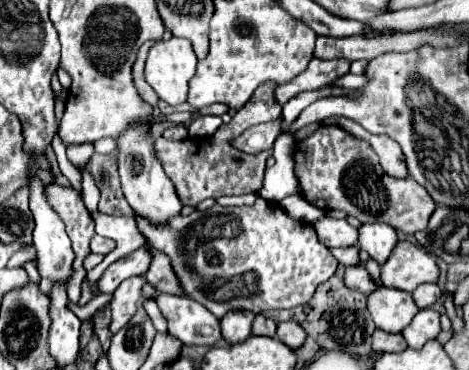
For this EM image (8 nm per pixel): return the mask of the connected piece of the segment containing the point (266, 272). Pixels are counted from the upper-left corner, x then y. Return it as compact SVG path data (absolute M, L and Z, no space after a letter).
M257 197L255 205L251 207L221 207L213 205L207 211L193 211L191 215L175 215L167 219L163 225L153 225L149 219L133 211L133 219L139 227L139 231L145 235L147 243L161 251L171 259L171 267L177 275L179 285L183 287L185 297L205 305L215 317L223 317L227 311L253 311L263 313L269 309L291 309L297 305L305 305L313 293L315 287L323 281L327 281L339 263L335 263L335 257L331 251L319 243L313 225L299 223L283 211L279 203L265 201Z

